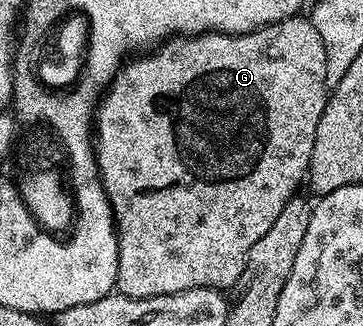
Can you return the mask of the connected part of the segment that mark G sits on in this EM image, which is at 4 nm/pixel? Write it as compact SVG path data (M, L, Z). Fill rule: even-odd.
M302 16L285 17L283 21L262 25L251 33L175 35L161 42L149 55L127 60L103 92L96 110L96 144L93 150L98 162L98 176L102 178L102 189L114 210L118 235L117 292L126 297L148 299L189 289L233 290L248 263L248 251L252 251L253 245L268 232L268 227L272 227L280 211L284 211L284 203L299 192L298 184L301 181L303 184L310 172L316 127L320 127L320 115L324 115L328 96L323 40L311 18Z

